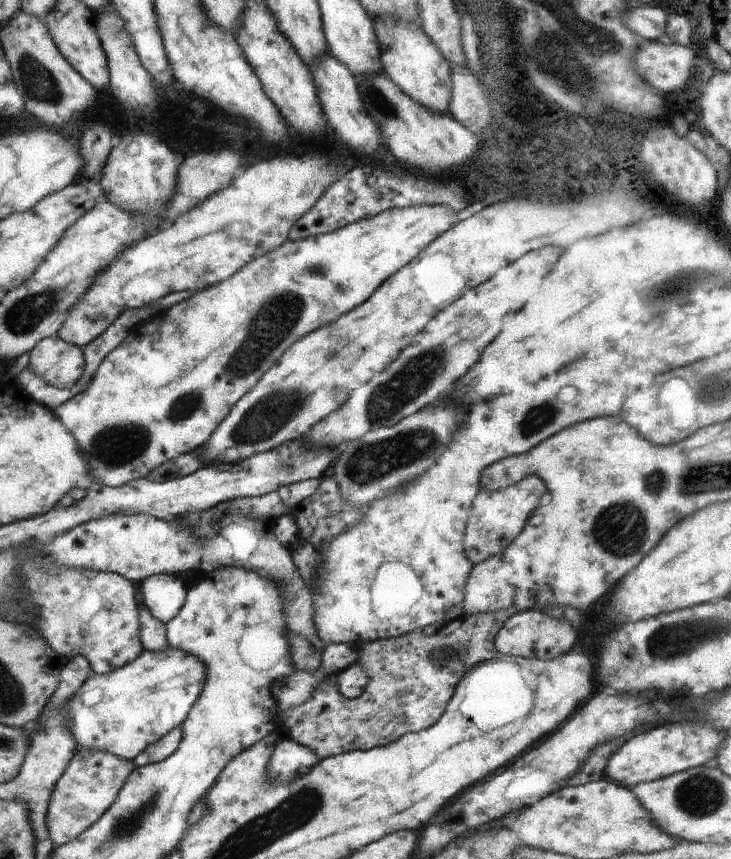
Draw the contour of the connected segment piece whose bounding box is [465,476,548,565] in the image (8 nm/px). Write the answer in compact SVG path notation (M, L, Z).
M528 476L514 486L497 491L481 489L478 504L474 504L474 512L469 512L470 532L466 535L466 552L470 552L473 564L498 555L512 543L526 528L530 516L546 500L548 489L536 476Z

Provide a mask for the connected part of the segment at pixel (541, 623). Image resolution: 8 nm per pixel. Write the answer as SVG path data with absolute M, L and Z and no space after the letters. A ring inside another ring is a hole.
M528 609L512 614L496 636L495 647L503 657L526 657L527 659L550 660L565 655L577 640L576 628L571 627L566 617L554 618L538 609Z

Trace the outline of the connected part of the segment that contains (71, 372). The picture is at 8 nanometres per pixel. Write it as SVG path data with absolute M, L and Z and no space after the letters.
M61 336L50 337L31 352L28 366L43 376L51 388L72 389L86 372L85 349Z

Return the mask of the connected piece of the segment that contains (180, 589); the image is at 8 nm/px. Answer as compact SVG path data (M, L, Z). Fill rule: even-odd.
M176 574L149 576L141 588L145 606L164 625L178 616L188 598L188 585Z

